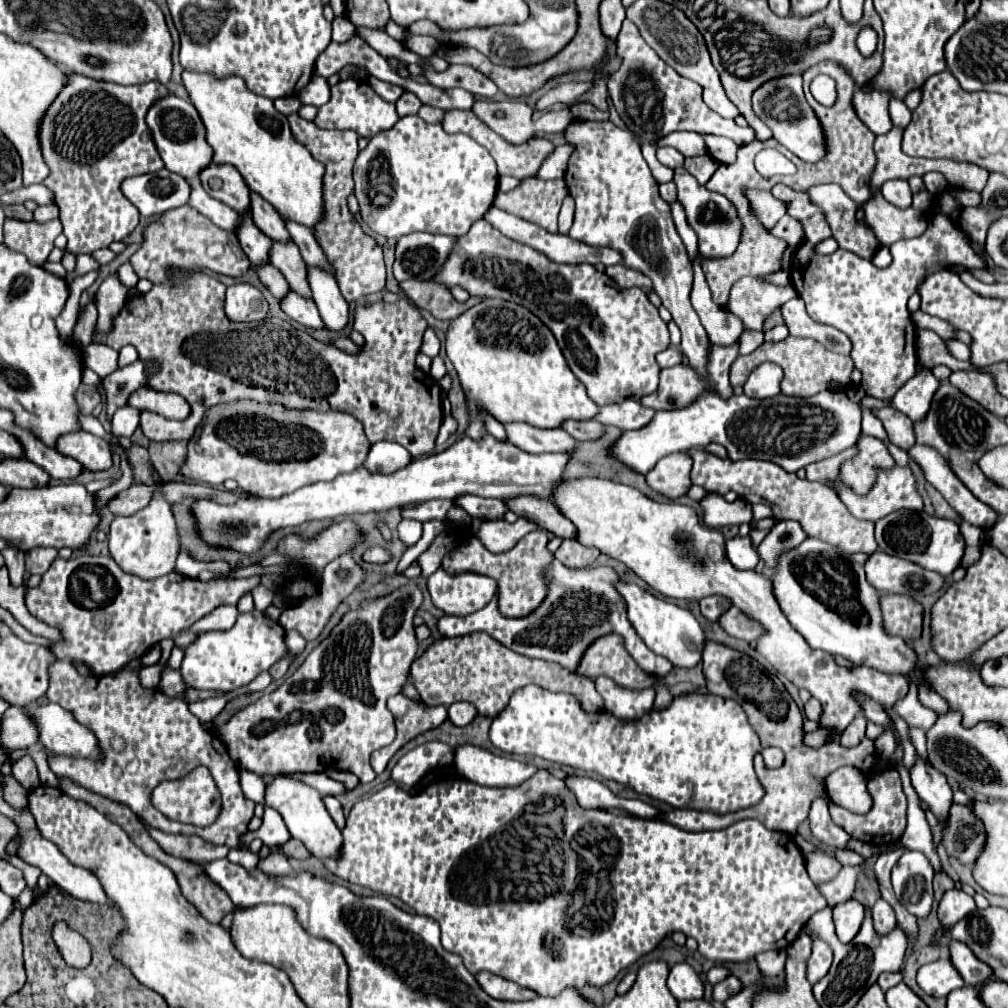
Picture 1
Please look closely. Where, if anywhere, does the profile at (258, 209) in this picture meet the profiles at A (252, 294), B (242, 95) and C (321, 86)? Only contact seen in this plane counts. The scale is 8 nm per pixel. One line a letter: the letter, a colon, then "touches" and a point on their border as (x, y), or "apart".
A: apart
B: touches (269, 203)
C: apart

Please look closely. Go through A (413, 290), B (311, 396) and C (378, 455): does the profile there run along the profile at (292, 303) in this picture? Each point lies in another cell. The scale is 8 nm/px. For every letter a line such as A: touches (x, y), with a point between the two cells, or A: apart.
A: apart
B: touches (303, 328)
C: apart

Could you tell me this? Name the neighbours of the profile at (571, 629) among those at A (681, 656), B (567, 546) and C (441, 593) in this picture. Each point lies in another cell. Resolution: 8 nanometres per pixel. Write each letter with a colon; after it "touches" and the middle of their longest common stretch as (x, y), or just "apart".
A: touches (636, 631)
B: touches (569, 566)
C: touches (474, 611)

